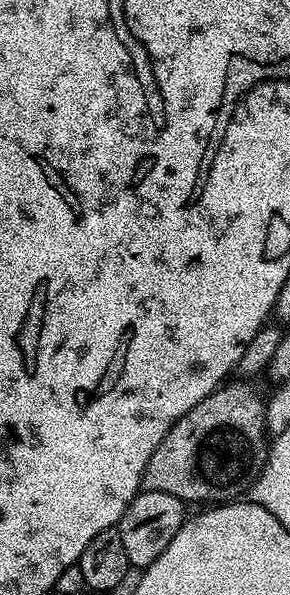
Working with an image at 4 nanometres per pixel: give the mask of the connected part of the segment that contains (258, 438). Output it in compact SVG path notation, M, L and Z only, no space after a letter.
M235 381L206 396L166 432L162 444L154 448L150 464L146 464L143 489L170 492L185 504L223 504L251 491L270 449L265 426L266 398L252 387L251 381Z

